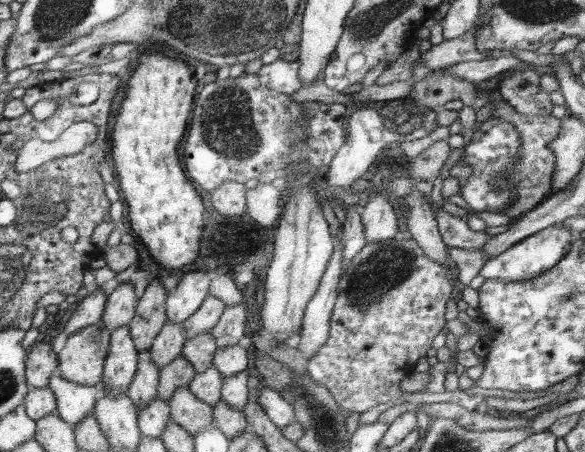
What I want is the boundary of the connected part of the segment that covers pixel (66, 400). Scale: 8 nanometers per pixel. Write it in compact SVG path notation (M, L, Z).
M59 373L53 374L48 381L48 387L55 394L57 415L68 424L78 424L95 411L95 404L102 387L78 385L66 381Z

